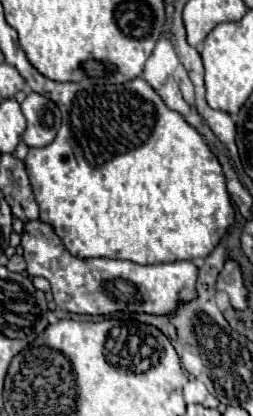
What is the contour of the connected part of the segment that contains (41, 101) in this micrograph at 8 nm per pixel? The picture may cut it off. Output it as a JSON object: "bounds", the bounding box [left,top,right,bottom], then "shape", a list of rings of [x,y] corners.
{"bounds":[21,92,61,146],"shape":[[[29,92],[21,102],[21,110],[27,118],[27,128],[21,134],[21,140],[27,146],[47,146],[61,126],[61,112],[55,102],[37,92]]]}

